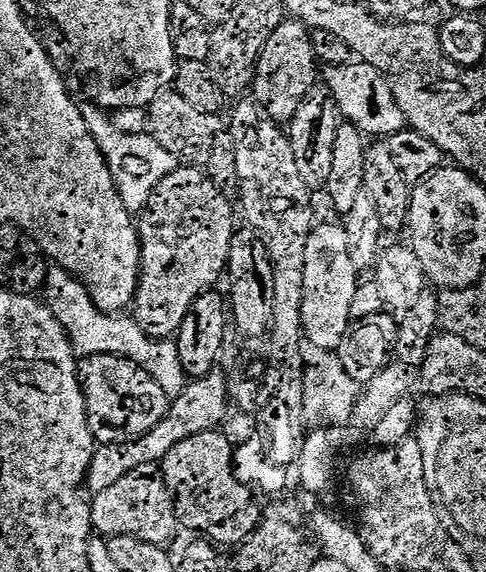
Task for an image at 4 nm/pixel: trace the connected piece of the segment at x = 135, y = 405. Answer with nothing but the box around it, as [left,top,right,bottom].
[76,354,167,443]

